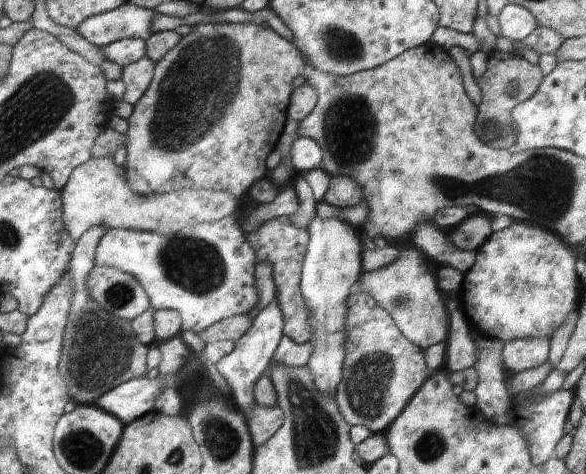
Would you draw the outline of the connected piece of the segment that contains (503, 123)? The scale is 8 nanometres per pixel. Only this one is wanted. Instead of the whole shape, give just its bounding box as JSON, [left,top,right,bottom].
[476,50,544,150]

